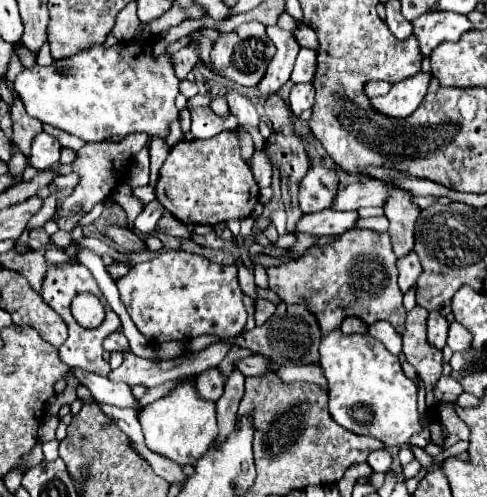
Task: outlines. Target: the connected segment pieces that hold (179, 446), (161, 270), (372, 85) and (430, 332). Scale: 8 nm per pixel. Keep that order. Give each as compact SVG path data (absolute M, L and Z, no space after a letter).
M195 376L183 378L175 384L175 388L165 394L163 398L147 404L139 412L139 422L143 426L145 442L157 454L163 454L177 464L191 464L195 466L197 458L207 452L207 446L217 438L217 406L211 400L203 400L195 386Z
M173 250L149 262L135 264L117 280L117 288L137 330L153 346L171 340L191 340L203 334L233 338L241 334L247 322L247 310L237 282L237 268L233 264L225 266L209 262L197 254Z
M369 82L367 86L365 86L365 94L369 96L369 98L373 98L373 96L383 96L383 94L387 94L391 90L391 84L389 82Z
M431 312L429 320L427 320L427 338L429 338L429 344L439 348L439 350L443 350L445 344L447 344L447 328L449 328L447 318L443 318L441 314Z

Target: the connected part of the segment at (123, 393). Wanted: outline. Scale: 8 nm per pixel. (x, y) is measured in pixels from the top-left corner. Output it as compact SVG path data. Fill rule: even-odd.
M71 368L71 372L75 374L75 378L85 384L93 398L99 404L109 404L109 406L117 406L117 408L131 408L135 412L139 412L139 400L133 396L131 386L127 386L125 382L113 382L105 376L97 376L97 374L87 374L85 370L75 370Z

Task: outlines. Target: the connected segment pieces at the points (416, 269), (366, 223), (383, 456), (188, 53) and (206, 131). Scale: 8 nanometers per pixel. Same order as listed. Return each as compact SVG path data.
M409 252L407 256L401 256L397 260L397 270L399 270L399 288L407 292L419 278L421 274L421 262L415 252Z
M375 216L375 218L361 218L355 228L369 228L375 232L387 232L389 220L387 216Z
M383 448L383 450L375 450L375 454L371 454L371 458L367 458L367 464L375 470L375 472L389 472L391 470L391 454Z
M189 44L189 46L181 48L179 52L175 52L173 58L175 58L175 70L177 70L179 78L183 80L191 72L191 68L199 62L199 46Z
M201 106L201 108L191 110L191 134L197 140L213 138L219 132L235 130L235 128L237 128L237 118L235 116L221 118L209 106Z

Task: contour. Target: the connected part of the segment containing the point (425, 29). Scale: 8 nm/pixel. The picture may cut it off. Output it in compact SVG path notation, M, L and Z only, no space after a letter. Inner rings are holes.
M427 12L413 22L413 34L419 38L423 56L429 56L441 42L457 42L463 32L471 30L467 16L455 12Z

